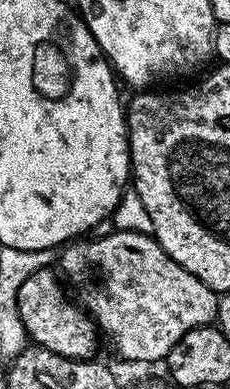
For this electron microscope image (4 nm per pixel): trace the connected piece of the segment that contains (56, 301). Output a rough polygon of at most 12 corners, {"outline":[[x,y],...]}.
{"outline":[[52,267],[19,287],[34,345],[96,357],[99,329]]}

